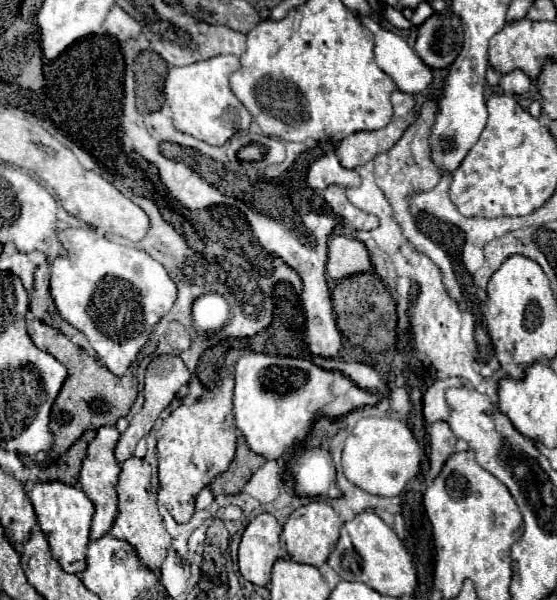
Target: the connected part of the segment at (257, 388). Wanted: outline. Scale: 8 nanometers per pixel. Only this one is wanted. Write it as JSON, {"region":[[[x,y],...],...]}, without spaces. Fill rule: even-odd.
{"region":[[[244,350],[236,362],[234,416],[236,426],[244,434],[252,452],[264,458],[280,458],[286,448],[302,442],[310,432],[316,412],[334,400],[330,390],[334,372],[324,372],[306,358],[270,356],[254,350]]]}

